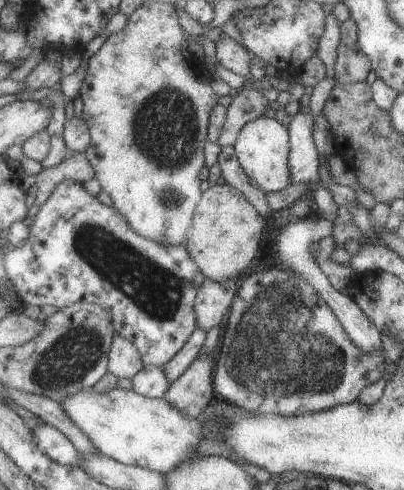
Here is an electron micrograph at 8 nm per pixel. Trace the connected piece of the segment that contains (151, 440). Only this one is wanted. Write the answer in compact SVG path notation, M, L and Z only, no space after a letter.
M115 387L104 393L96 393L91 388L80 390L64 397L60 407L100 454L127 466L138 466L161 474L197 457L196 445L205 438L201 418L194 419L180 413L163 397L149 398L132 389Z

